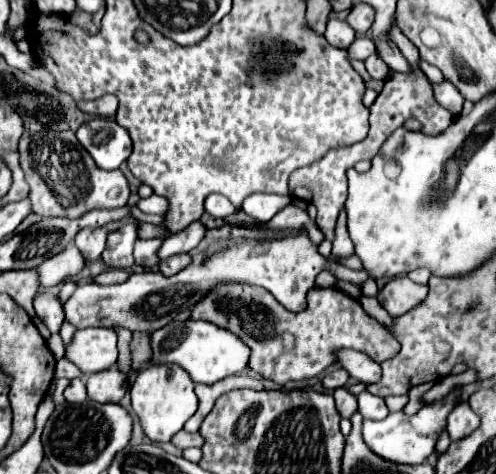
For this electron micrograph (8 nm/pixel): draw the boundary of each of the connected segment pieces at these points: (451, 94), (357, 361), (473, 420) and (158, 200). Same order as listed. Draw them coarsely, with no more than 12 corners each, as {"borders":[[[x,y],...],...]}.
{"borders":[[[448,79],[434,83],[436,101],[454,117],[464,97]],[[340,351],[344,369],[362,383],[382,379],[380,365],[360,351]],[[458,401],[446,421],[452,441],[470,435],[480,419]],[[160,195],[140,199],[138,209],[152,215],[168,211],[168,199]]]}

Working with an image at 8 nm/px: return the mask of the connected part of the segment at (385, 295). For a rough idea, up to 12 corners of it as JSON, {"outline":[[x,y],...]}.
{"outline":[[402,275],[386,283],[378,301],[392,317],[418,307],[428,285]]}

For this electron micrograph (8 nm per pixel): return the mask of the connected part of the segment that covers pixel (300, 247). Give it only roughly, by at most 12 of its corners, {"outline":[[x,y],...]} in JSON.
{"outline":[[306,237],[238,241],[164,277],[88,281],[68,323],[154,333],[216,283],[252,283],[302,311],[320,271],[363,285]]}

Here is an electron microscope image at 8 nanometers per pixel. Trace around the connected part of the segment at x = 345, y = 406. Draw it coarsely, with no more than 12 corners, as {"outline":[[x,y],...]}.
{"outline":[[348,387],[336,389],[336,409],[350,419],[356,413],[356,395]]}

